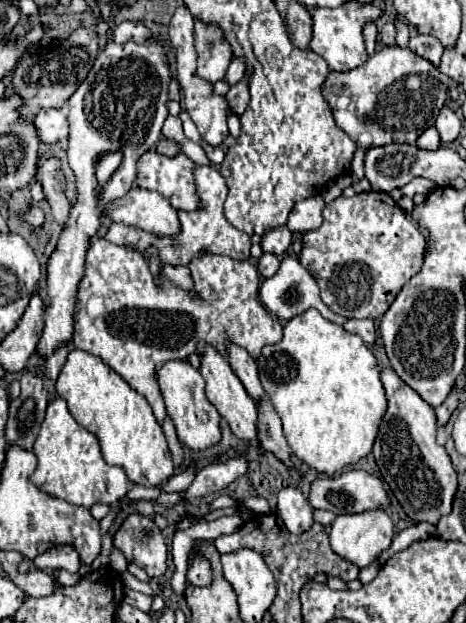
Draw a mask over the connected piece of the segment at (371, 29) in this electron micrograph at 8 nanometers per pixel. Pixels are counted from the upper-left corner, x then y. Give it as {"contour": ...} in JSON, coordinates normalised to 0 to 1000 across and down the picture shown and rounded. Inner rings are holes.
{"contour":[[[785,37],[785,50],[777,50],[785,56],[785,79],[798,88],[803,85],[803,72],[807,72],[807,59],[811,59],[811,47],[807,37]]]}

